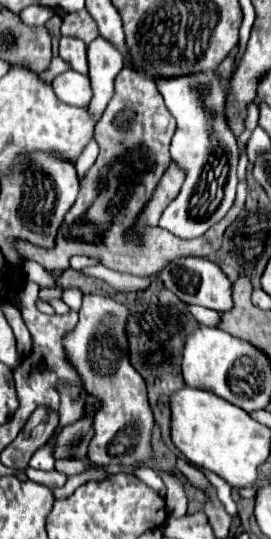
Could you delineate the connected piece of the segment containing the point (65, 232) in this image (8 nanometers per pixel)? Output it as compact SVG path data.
M122 69L116 77L116 93L96 123L96 139L100 145L100 155L96 163L86 173L86 179L80 179L80 193L66 213L62 227L58 229L58 239L50 251L42 251L32 243L18 243L18 255L26 255L26 259L38 261L44 269L68 269L72 255L88 255L98 259L98 263L108 269L150 277L158 273L164 263L170 259L178 259L182 255L208 257L216 253L222 245L222 233L230 221L234 221L244 207L246 201L246 181L238 183L238 195L232 209L226 217L216 223L206 235L198 239L178 239L170 235L170 231L162 231L160 227L138 227L138 215L142 215L142 207L150 201L158 179L166 173L166 167L172 163L170 159L170 139L174 135L176 123L166 105L162 103L162 95L148 75L138 75L138 71Z

